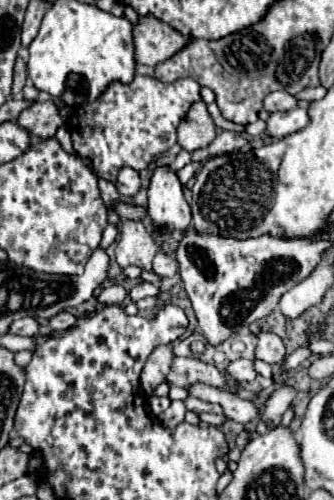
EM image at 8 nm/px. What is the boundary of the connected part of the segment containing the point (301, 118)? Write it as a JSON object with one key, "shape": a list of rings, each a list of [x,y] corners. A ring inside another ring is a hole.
{"shape":[[[295,107],[291,111],[279,111],[279,113],[271,113],[271,117],[267,119],[267,133],[273,139],[283,139],[291,133],[297,133],[301,129],[305,129],[309,125],[309,113],[307,109]]]}

